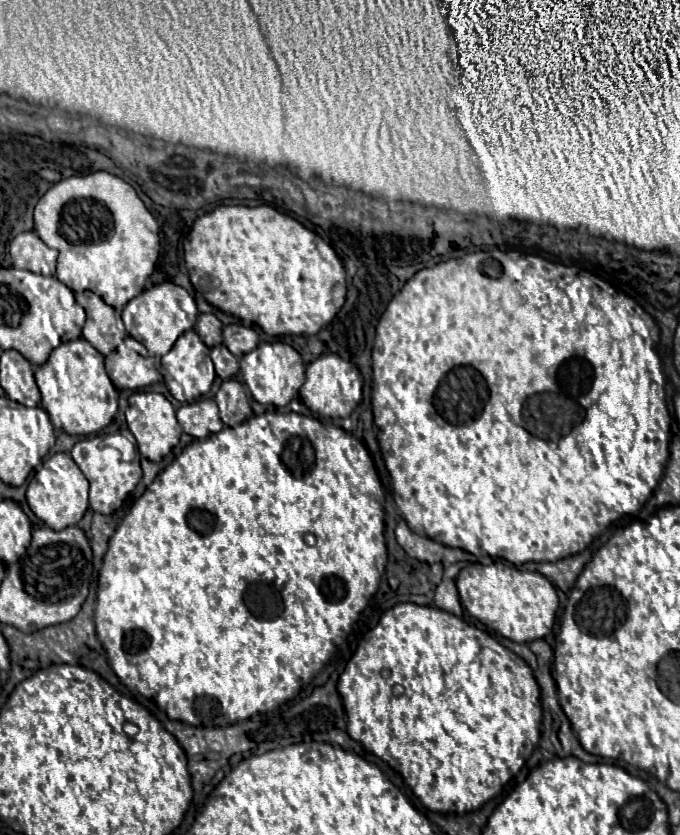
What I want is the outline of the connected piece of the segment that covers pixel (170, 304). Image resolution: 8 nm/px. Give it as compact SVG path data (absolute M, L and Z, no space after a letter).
M162 282L132 298L122 312L122 320L124 320L126 332L132 338L140 340L146 346L150 356L164 356L170 352L170 348L174 346L180 334L194 328L198 320L198 308L194 298L182 286L172 282Z

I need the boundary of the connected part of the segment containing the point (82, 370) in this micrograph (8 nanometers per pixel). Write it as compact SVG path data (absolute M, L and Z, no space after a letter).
M84 338L54 348L50 358L34 368L34 376L42 394L40 404L56 428L72 436L88 436L100 432L112 422L118 392L104 370L104 356Z

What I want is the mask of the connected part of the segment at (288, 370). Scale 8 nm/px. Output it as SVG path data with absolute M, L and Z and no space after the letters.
M260 342L256 350L244 354L240 358L240 370L244 384L248 386L252 398L260 404L274 404L286 406L304 384L304 362L300 354L284 342Z

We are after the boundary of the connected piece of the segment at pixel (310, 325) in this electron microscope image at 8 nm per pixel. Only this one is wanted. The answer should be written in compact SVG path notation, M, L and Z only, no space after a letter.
M218 206L214 212L198 218L184 242L184 256L188 256L188 274L190 274L190 282L196 288L196 292L200 292L212 306L220 308L226 314L232 314L244 322L252 322L258 324L266 334L272 336L280 336L280 334L318 334L324 326L328 326L332 322L332 318L337 315L346 299L346 273L341 259L338 257L334 249L322 240L318 234L310 232L308 228L304 228L298 220L274 210L272 206L256 206L256 208L248 206Z

